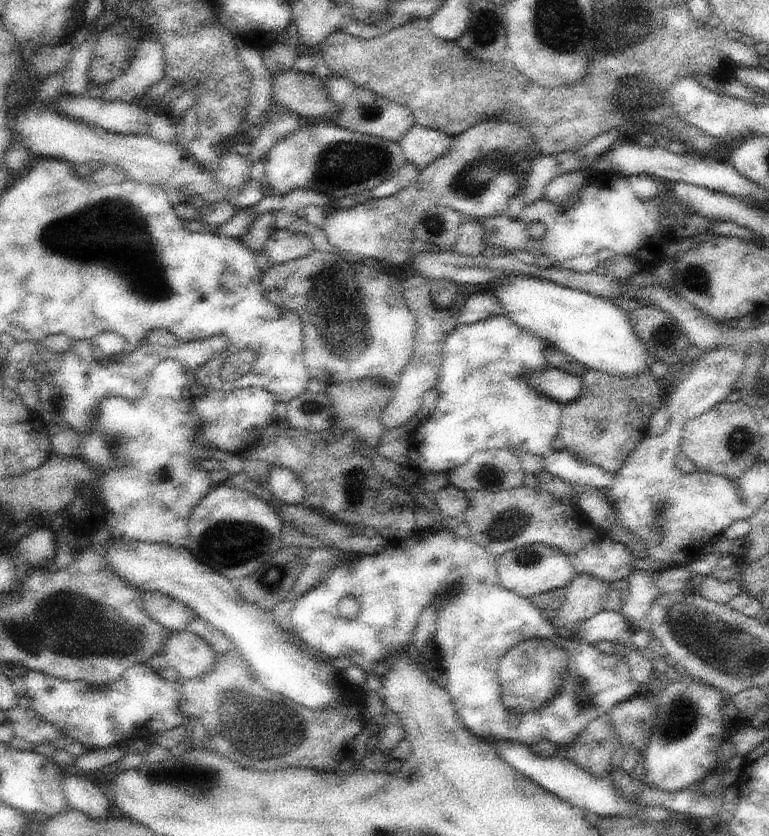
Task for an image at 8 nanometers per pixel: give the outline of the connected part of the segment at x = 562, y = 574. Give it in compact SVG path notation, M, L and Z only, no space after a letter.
M542 543L525 545L504 554L498 562L499 582L508 591L531 599L556 588L567 588L579 574L570 564L568 556L558 548Z

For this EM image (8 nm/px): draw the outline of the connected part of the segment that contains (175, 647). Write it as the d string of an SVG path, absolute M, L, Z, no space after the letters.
M188 630L172 631L164 644L167 666L170 678L201 678L212 672L216 664L216 652L206 640L202 640Z

